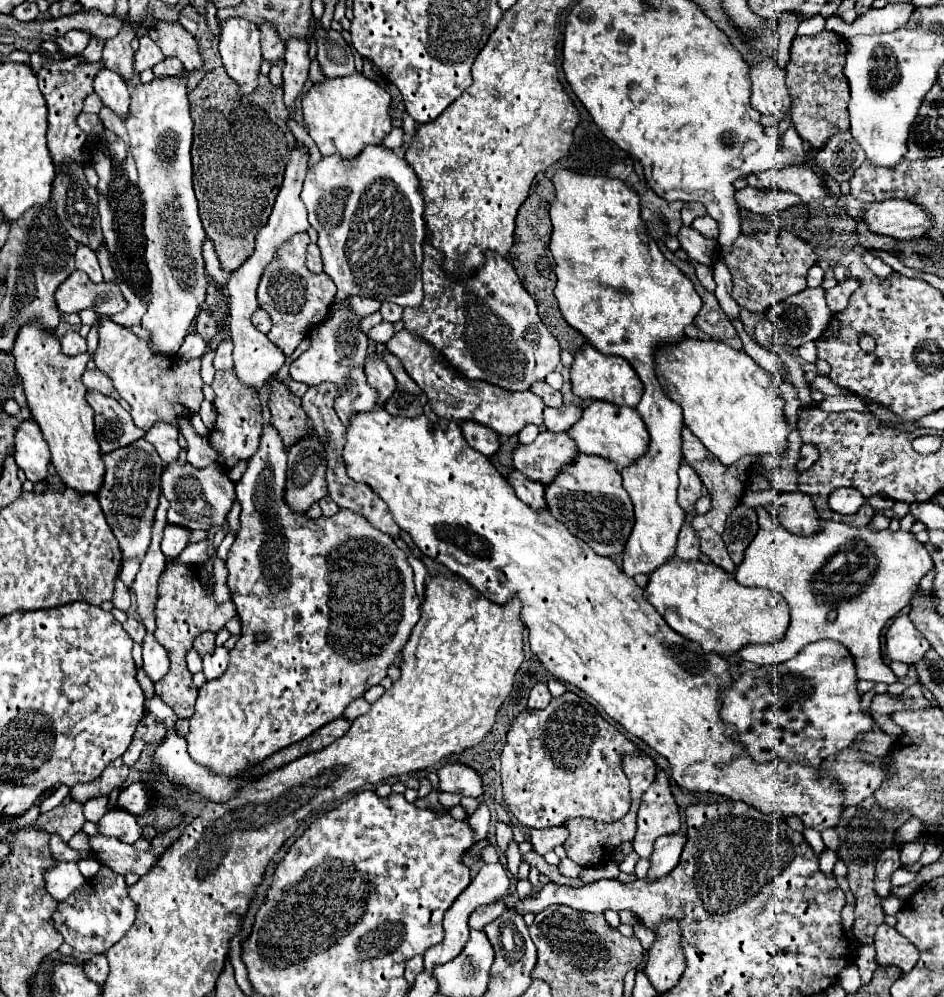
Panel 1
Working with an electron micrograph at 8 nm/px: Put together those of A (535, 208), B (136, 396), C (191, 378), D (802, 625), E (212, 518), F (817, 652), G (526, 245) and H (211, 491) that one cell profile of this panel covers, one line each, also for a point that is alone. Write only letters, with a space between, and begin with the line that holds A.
A G
B C
D
E H
F

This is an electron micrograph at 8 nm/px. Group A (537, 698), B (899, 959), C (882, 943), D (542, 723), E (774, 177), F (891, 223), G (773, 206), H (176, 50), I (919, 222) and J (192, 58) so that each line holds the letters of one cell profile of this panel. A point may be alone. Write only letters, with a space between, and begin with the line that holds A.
A
B C
D
E
F I
G
H J

